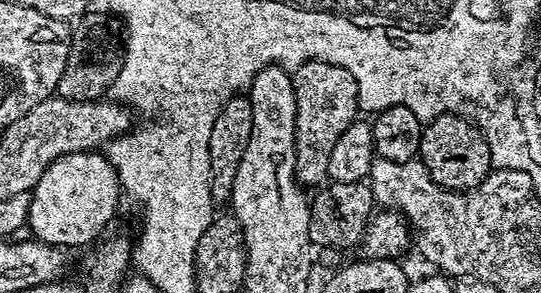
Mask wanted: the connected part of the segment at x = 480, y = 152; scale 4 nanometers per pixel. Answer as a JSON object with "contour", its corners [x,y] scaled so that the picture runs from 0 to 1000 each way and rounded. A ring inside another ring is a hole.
{"contour":[[[817,389],[811,403],[791,413],[782,437],[774,519],[797,519],[797,560],[804,539],[804,580],[791,580],[799,614],[823,648],[872,652],[878,635],[889,631],[909,587],[908,522],[904,491],[884,430],[871,427],[861,399],[845,389]],[[848,526],[867,546],[841,546]]]}

